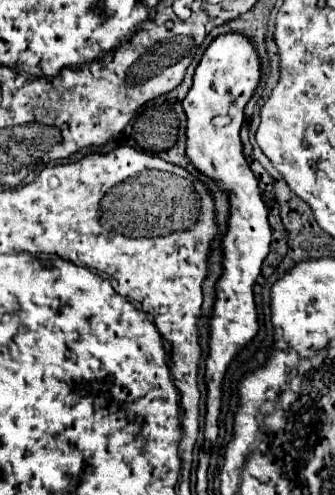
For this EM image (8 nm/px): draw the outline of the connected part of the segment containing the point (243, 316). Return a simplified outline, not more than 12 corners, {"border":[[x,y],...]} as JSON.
{"border":[[240,33],[204,51],[186,155],[228,195],[210,313],[204,438],[222,379],[258,333],[252,287],[272,229],[242,155],[260,59]]}

